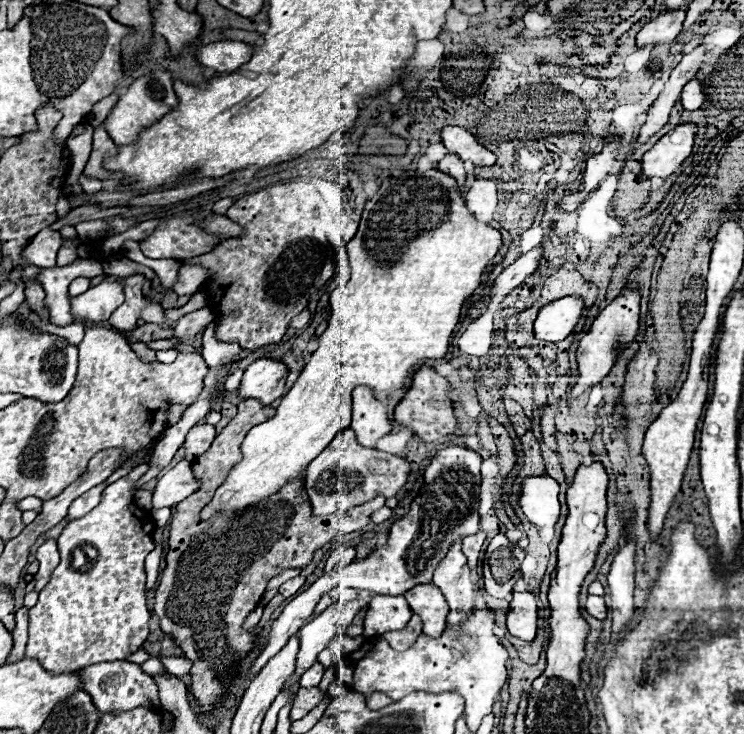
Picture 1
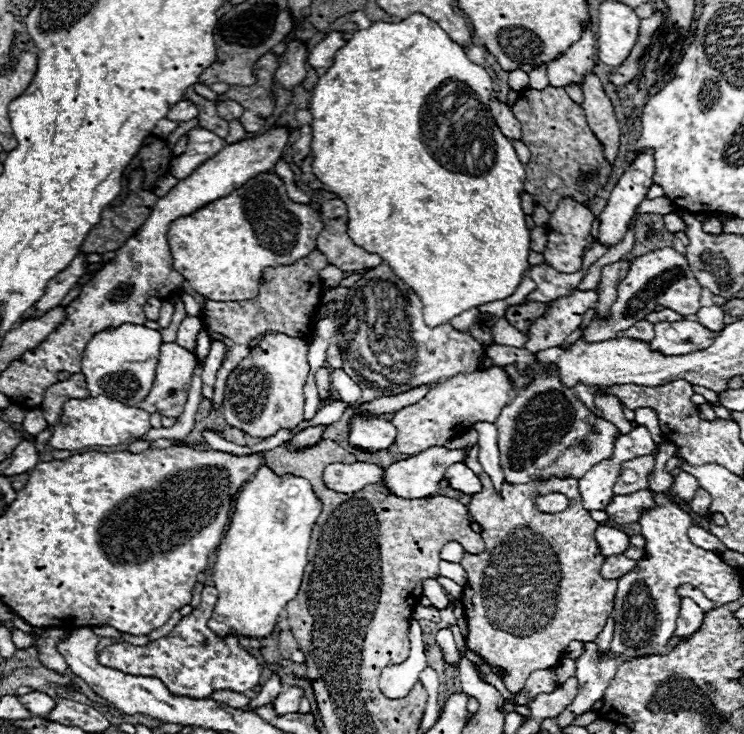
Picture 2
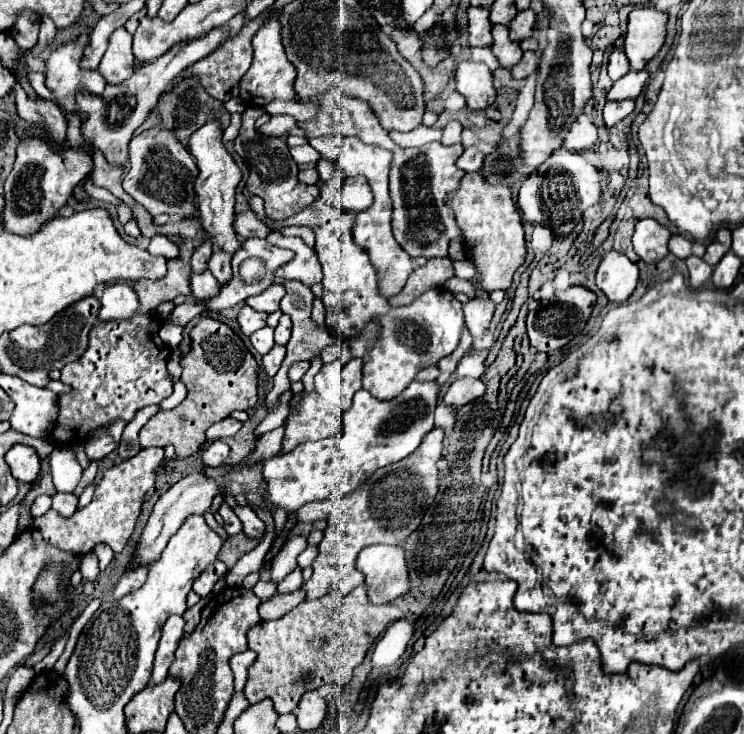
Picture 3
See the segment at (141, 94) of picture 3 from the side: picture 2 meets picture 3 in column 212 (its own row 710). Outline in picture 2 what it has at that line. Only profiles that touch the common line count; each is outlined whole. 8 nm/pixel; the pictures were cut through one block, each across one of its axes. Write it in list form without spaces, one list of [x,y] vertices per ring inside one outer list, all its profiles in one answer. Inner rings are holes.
[[[30,692],[24,696],[16,696],[16,698],[24,702],[24,706],[28,706],[28,710],[32,710],[34,716],[40,716],[40,718],[46,718],[50,710],[56,706],[56,702],[48,694],[42,694],[42,692]]]

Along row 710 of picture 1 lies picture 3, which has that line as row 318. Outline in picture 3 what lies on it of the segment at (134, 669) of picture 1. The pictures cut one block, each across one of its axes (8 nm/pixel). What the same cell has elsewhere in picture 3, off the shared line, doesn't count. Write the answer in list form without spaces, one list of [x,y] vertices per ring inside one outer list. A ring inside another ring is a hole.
[[[110,284],[100,298],[100,320],[122,320],[136,312],[138,298],[128,284]]]

